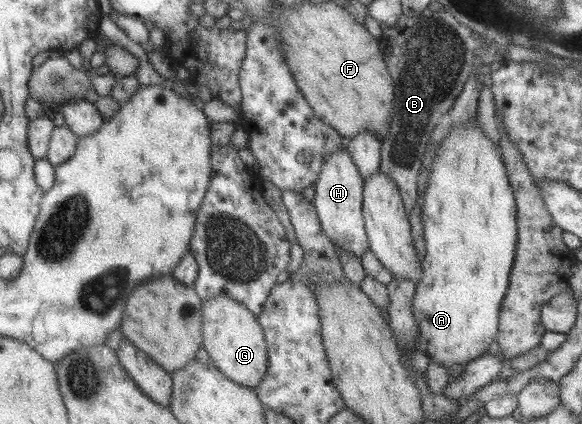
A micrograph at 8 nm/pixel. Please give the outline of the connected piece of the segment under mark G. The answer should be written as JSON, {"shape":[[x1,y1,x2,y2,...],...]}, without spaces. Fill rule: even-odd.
{"shape":[[218,294,202,302,201,335,201,347,214,366,232,382,255,389,268,366,267,346,257,317,228,294]]}

